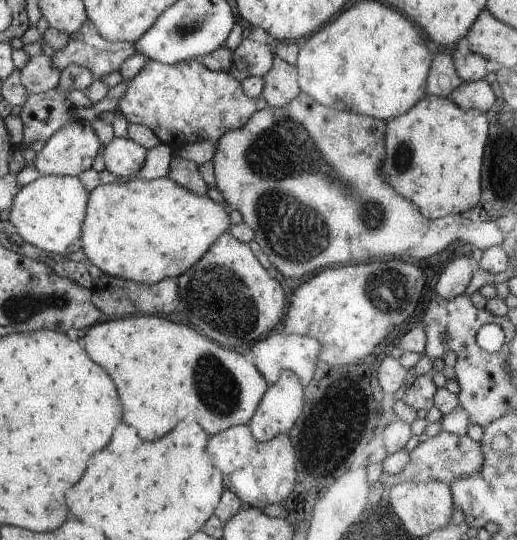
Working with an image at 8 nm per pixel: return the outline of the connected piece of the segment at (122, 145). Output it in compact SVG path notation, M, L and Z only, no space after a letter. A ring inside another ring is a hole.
M114 137L102 152L105 169L117 177L130 176L144 168L148 150L128 137Z

